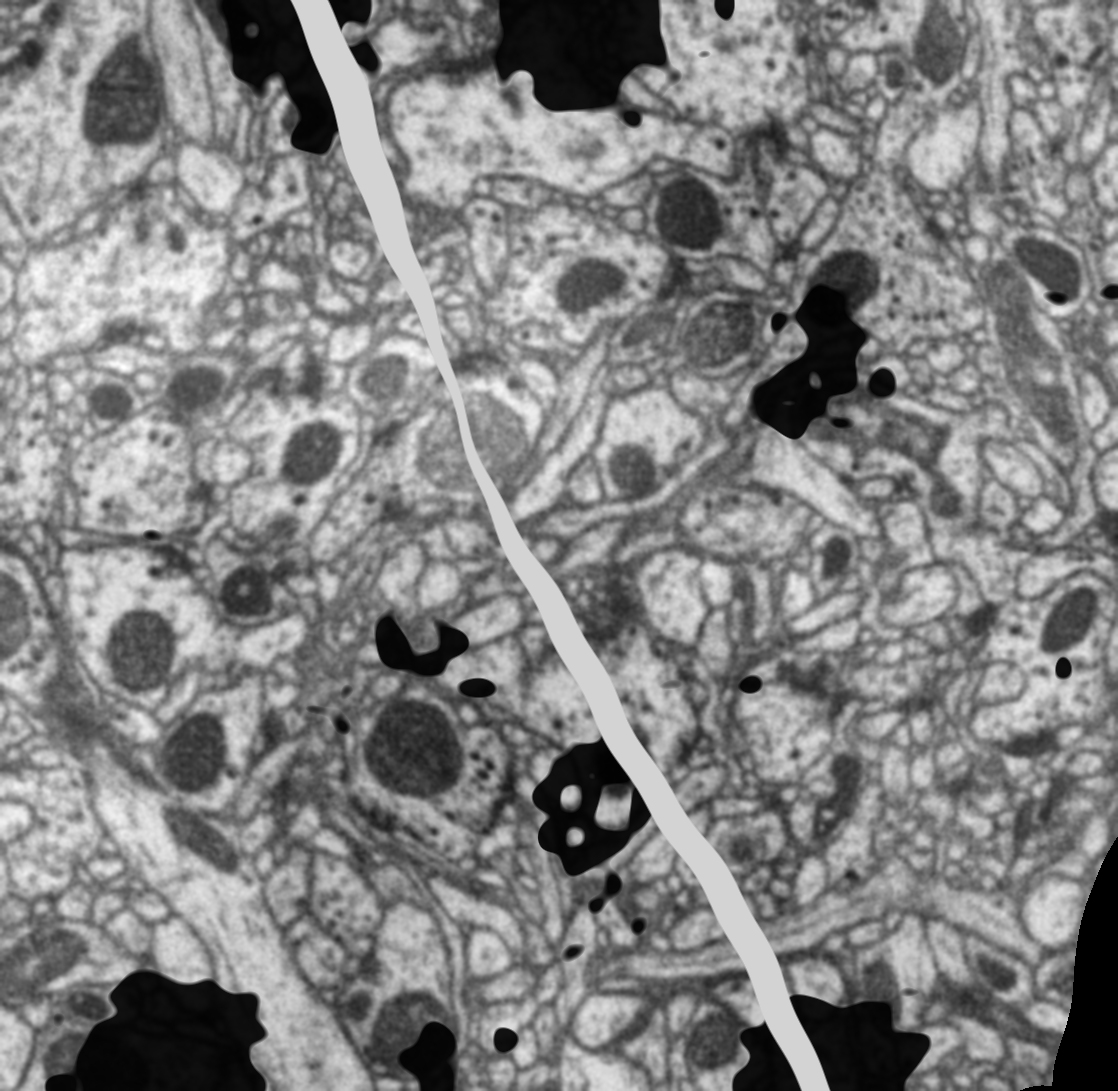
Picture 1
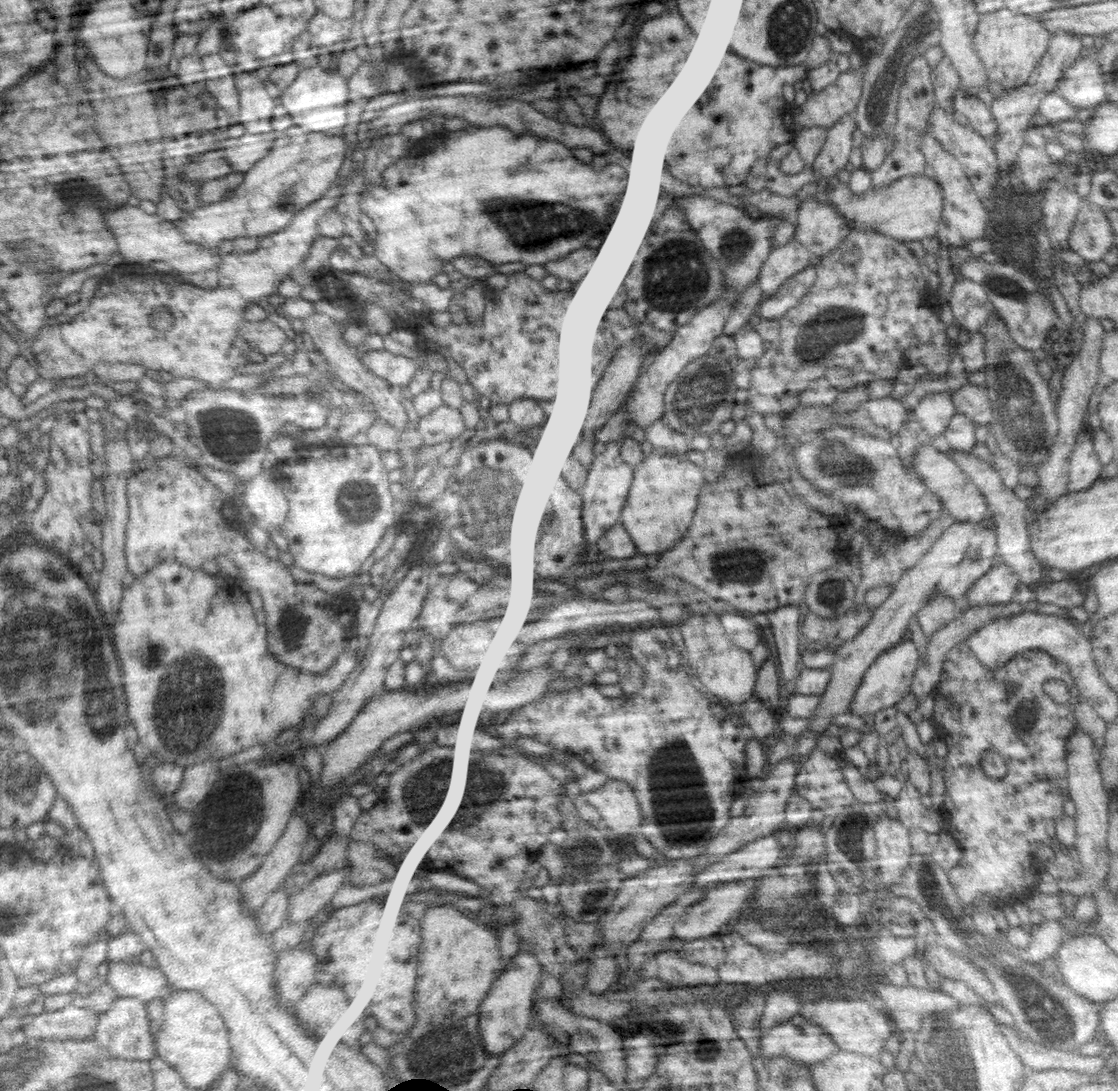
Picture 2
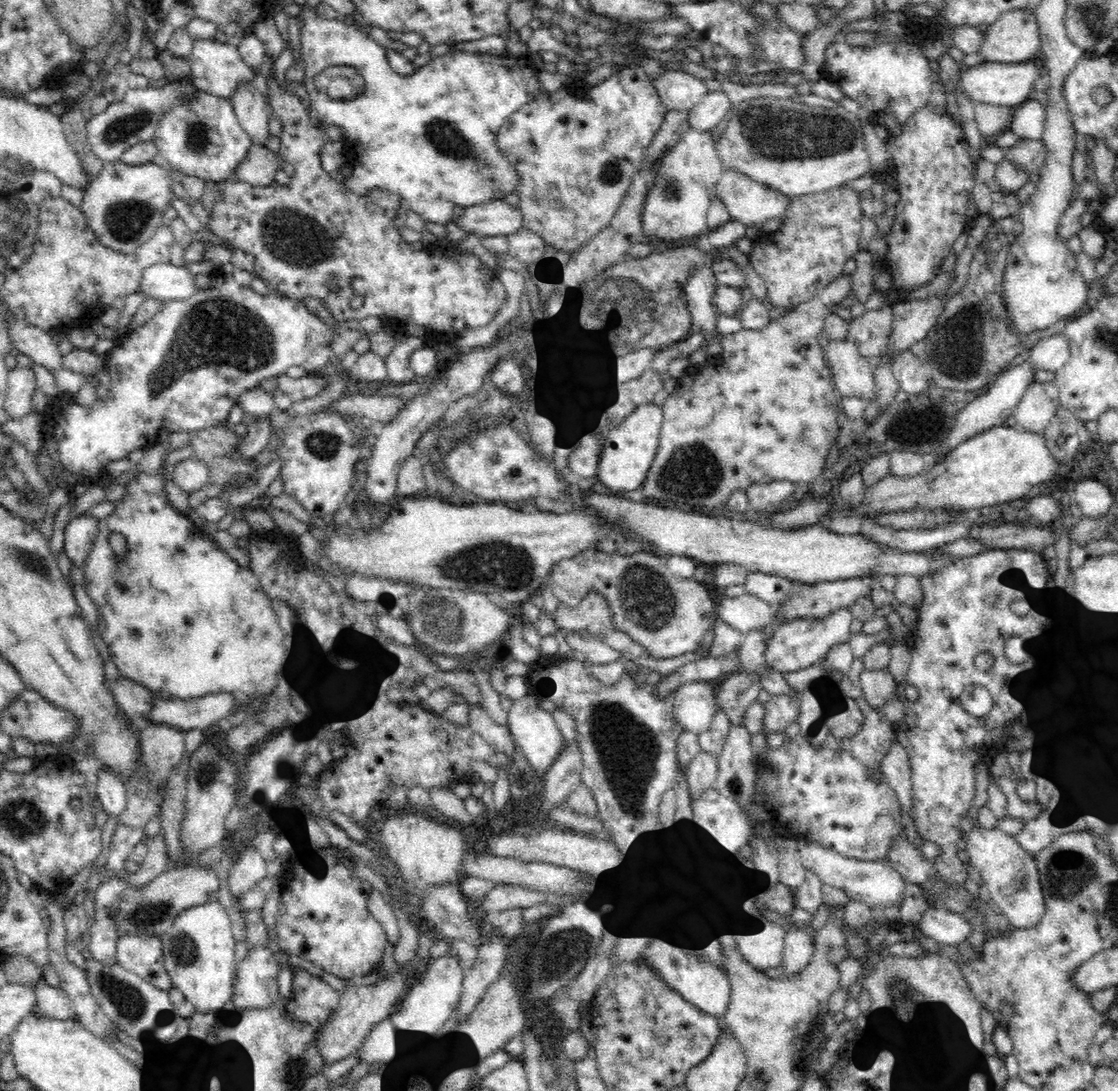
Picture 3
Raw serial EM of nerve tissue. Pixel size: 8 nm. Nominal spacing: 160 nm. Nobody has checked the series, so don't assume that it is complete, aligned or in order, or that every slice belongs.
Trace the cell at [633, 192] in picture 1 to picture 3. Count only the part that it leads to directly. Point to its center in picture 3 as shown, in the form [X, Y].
[496, 218]

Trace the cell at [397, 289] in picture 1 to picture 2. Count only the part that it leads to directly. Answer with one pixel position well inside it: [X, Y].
[397, 371]

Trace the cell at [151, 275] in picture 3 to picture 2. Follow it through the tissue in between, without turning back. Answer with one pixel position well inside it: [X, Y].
[266, 338]

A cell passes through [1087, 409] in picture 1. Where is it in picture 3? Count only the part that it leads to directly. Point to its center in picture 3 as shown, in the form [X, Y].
[1040, 400]

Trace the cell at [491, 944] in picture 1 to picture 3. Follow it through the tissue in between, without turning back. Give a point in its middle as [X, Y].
[429, 1004]

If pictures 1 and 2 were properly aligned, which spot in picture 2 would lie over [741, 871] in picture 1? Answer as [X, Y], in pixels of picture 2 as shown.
[787, 918]

